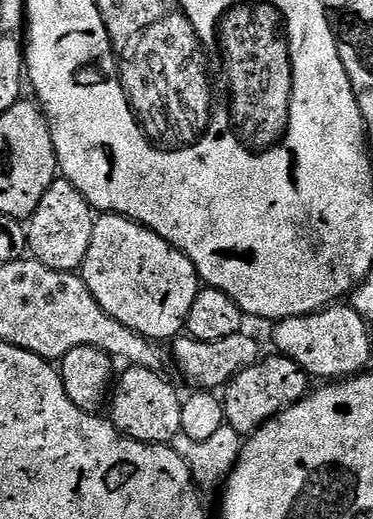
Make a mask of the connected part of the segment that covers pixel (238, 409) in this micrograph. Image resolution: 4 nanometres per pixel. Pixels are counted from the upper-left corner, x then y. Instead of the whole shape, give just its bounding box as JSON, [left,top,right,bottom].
[224,355,308,434]

